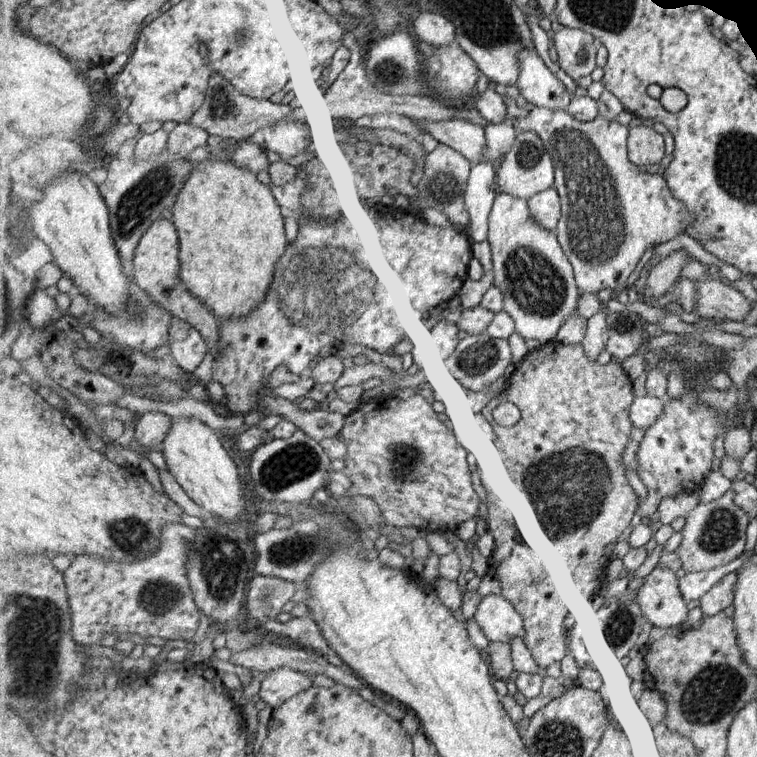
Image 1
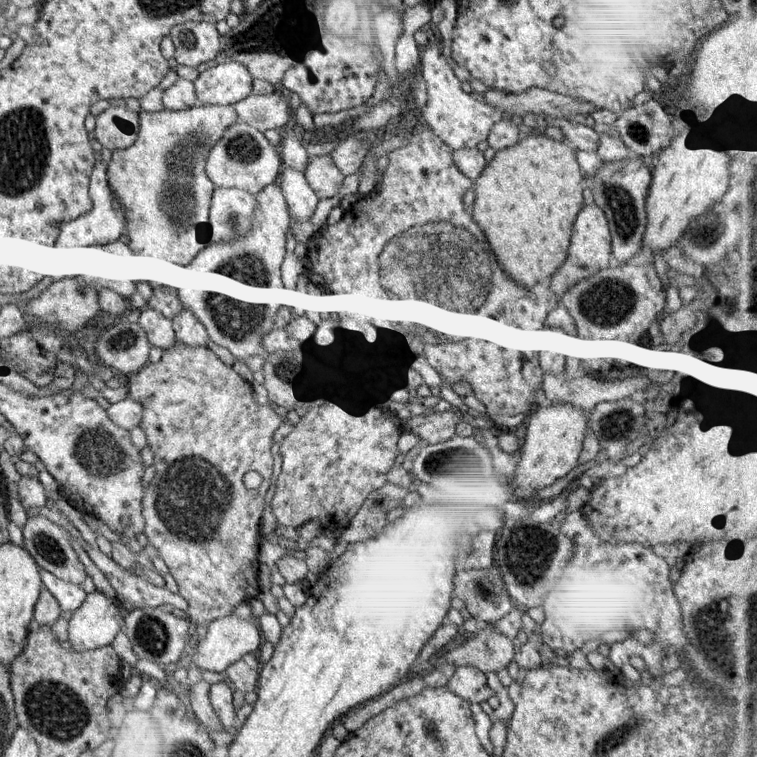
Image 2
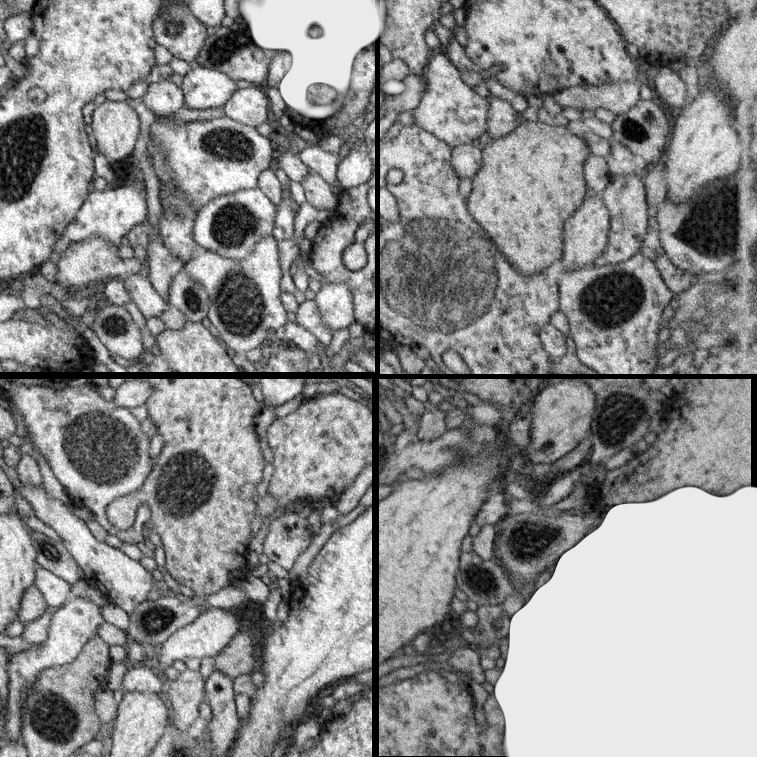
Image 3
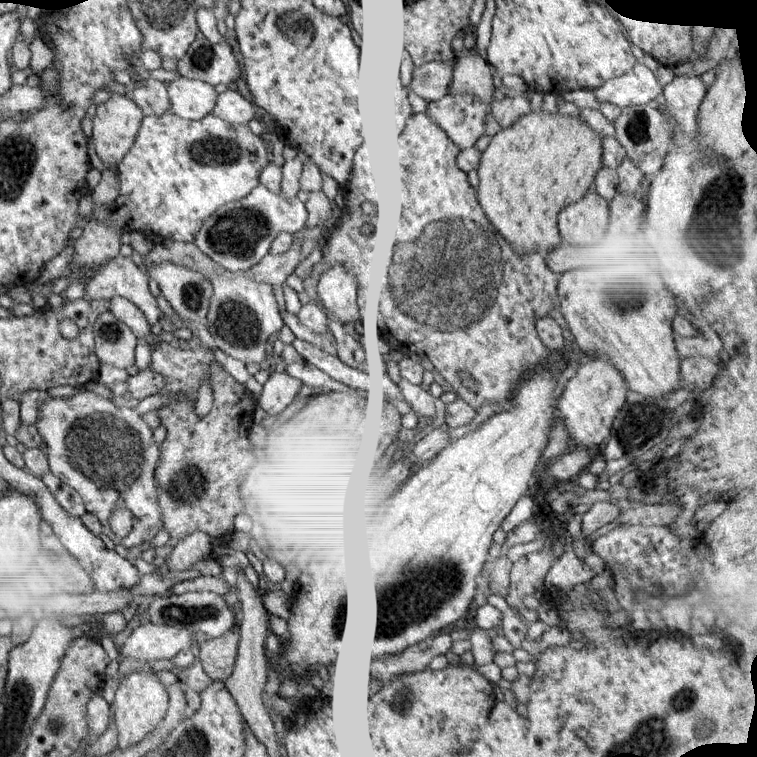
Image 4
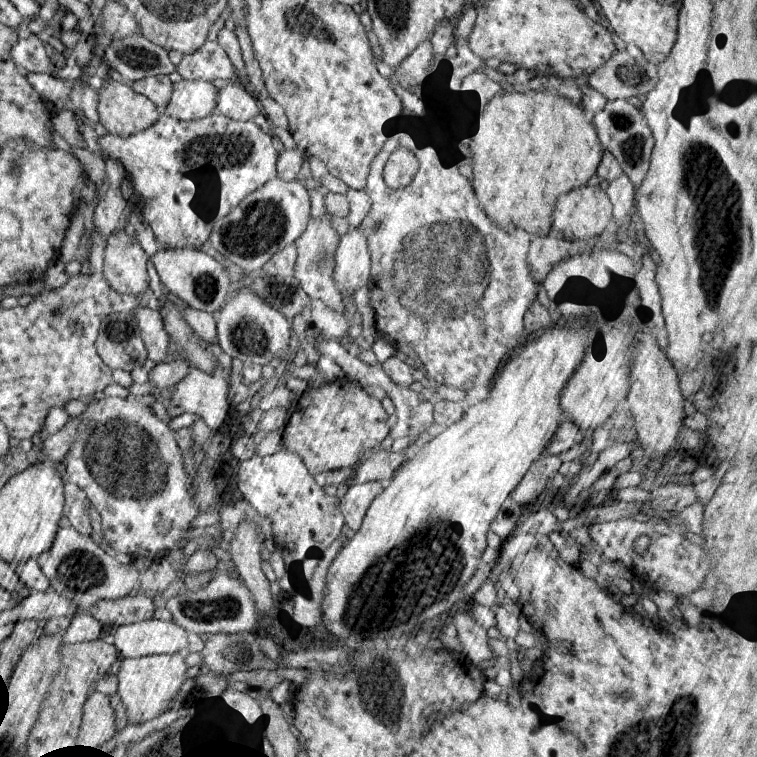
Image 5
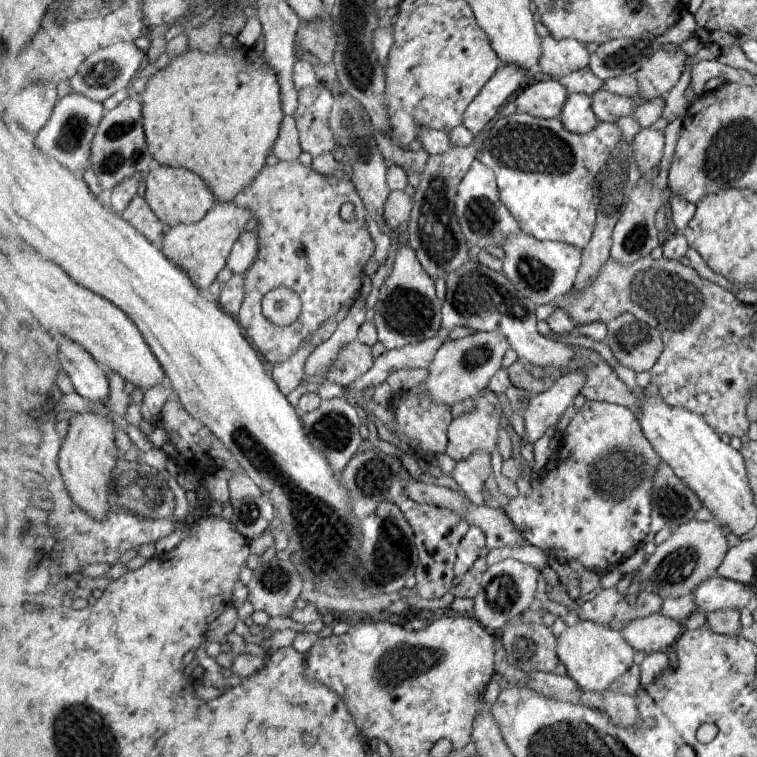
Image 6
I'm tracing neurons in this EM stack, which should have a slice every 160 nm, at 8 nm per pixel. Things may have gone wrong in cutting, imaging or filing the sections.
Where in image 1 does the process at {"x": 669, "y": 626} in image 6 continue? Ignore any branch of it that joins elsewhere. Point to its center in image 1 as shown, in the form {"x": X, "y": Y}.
{"x": 500, "y": 622}

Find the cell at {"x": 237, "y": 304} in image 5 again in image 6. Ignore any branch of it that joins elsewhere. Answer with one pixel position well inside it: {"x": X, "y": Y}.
{"x": 461, "y": 368}

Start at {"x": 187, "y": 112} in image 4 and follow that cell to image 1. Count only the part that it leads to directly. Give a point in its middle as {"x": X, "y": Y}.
{"x": 535, "y": 81}

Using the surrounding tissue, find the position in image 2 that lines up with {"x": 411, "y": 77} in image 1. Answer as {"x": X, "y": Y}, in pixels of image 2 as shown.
{"x": 366, "y": 81}

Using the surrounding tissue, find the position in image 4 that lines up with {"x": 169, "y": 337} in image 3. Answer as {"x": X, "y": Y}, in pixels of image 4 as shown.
{"x": 167, "y": 344}

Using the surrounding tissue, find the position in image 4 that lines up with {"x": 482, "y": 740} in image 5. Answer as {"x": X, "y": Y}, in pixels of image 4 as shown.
{"x": 493, "y": 740}

